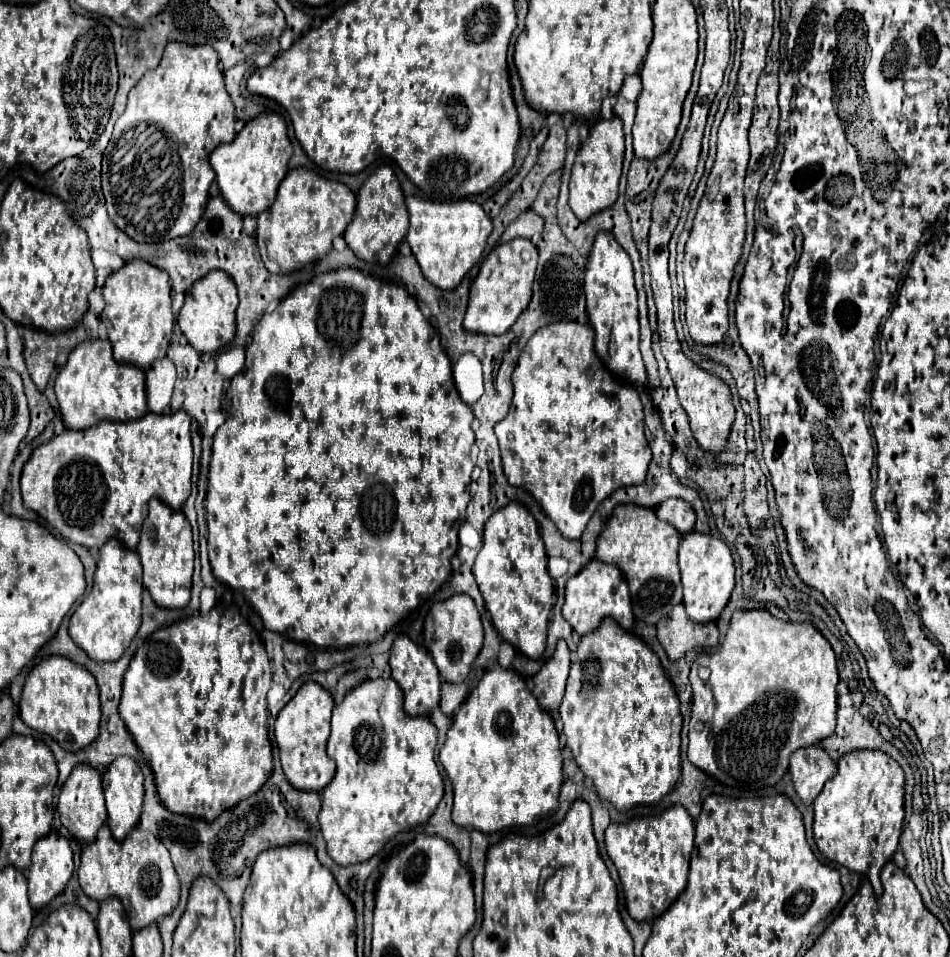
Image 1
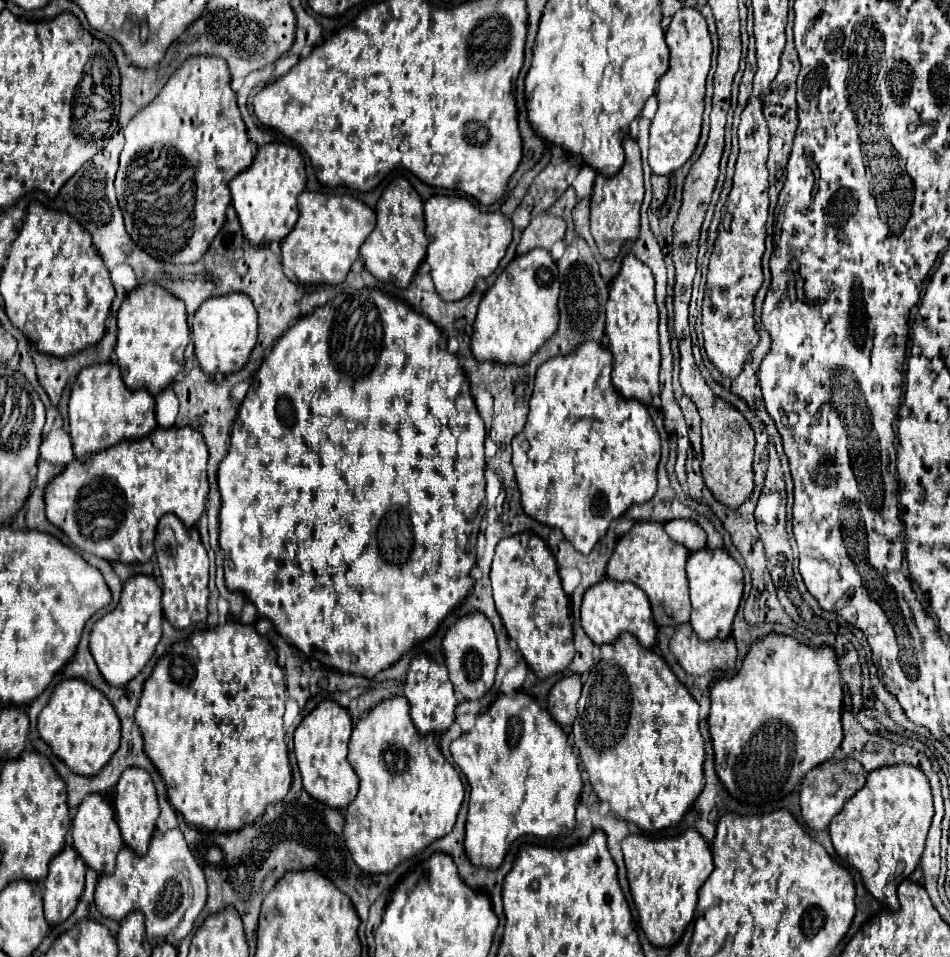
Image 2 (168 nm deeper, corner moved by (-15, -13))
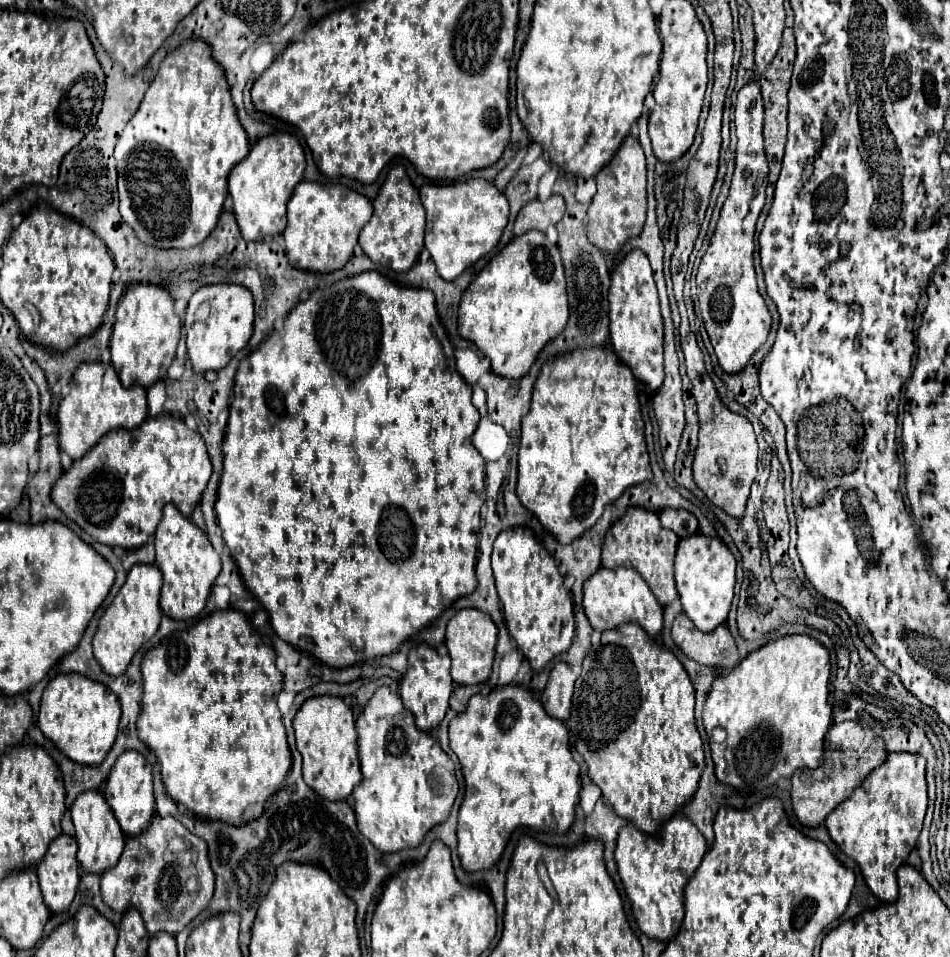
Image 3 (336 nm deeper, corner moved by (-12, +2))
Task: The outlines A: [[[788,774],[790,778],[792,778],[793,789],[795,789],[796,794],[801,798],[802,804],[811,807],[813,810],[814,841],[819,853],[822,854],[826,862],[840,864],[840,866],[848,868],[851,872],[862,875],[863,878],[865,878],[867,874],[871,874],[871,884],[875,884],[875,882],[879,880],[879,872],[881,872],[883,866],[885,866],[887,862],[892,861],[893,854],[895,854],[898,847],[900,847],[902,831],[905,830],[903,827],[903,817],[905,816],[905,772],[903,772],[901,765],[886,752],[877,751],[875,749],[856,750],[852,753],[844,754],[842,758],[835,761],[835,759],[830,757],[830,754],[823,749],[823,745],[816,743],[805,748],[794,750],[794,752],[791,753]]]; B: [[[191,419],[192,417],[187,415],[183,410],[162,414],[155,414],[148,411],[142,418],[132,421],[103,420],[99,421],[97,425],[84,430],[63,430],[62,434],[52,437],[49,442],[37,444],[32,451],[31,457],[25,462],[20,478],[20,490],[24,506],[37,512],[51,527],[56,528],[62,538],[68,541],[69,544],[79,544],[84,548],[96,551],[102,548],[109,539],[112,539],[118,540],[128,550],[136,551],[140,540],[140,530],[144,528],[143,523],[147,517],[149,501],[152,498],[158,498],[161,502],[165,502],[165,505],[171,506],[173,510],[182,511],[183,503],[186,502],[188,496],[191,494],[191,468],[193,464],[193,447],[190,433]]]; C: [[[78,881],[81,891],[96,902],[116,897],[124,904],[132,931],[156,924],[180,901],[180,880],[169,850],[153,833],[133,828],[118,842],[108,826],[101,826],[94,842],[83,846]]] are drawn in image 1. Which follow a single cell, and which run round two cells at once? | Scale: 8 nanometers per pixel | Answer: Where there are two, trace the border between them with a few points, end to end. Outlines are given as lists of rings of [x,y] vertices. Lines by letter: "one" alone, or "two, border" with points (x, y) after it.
A: two, border (837, 761), (836, 773), (824, 784), (813, 800), (811, 807)
B: one
C: one

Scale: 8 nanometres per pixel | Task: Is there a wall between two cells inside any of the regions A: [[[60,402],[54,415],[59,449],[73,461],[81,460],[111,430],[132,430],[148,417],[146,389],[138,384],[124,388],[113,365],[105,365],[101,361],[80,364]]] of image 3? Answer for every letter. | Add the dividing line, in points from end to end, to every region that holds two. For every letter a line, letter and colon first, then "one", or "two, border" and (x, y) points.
A: one

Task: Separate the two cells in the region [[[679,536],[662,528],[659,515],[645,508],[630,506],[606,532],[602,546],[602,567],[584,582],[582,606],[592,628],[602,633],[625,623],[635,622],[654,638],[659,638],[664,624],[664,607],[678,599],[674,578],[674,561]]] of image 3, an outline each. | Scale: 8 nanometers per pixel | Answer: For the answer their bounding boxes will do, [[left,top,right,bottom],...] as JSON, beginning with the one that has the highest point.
[[602,506,679,606],[582,567,664,638]]

